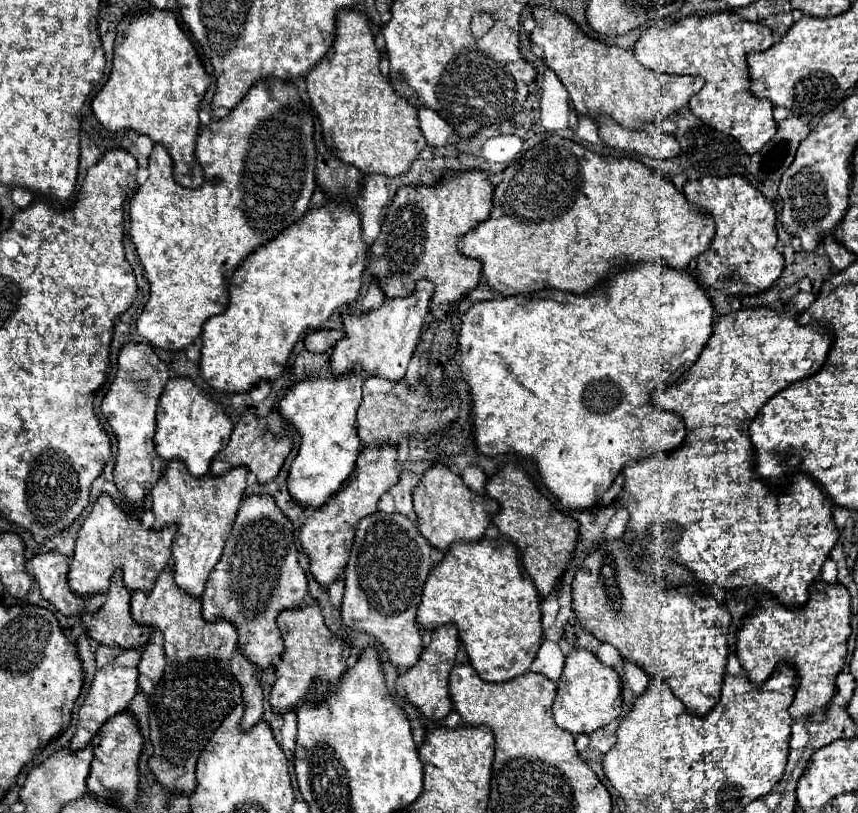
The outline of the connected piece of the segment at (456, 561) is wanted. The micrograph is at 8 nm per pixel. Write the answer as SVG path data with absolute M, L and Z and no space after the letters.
M507 537L451 545L429 573L417 621L421 629L455 623L471 665L483 681L491 683L527 673L543 643L539 591L521 567L517 547Z

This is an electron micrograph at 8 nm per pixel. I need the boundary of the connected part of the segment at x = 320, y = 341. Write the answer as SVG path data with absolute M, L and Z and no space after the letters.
M317 329L307 333L307 337L303 339L305 349L311 353L331 353L331 349L335 347L335 343L343 337L343 331L337 329Z

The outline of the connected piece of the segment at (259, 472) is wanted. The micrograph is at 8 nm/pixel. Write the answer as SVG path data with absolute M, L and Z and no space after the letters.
M245 411L233 433L231 433L231 439L227 443L227 447L213 459L211 463L211 475L221 475L233 467L247 467L251 473L255 473L255 477L261 481L261 483L269 483L277 477L279 469L283 467L283 461L287 459L289 451L293 447L293 439L291 437L279 437L279 435L273 435L271 431L267 429L259 429L259 417L251 411Z

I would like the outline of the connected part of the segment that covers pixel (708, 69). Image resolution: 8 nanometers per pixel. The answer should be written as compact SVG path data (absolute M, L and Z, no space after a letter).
M719 11L719 15L689 15L677 23L649 27L635 43L635 57L647 69L673 75L699 75L705 79L699 95L689 101L691 111L709 123L713 129L735 137L751 155L757 153L777 131L773 105L767 99L757 99L749 91L749 51L765 51L773 45L771 29L759 23L743 21L741 15Z

